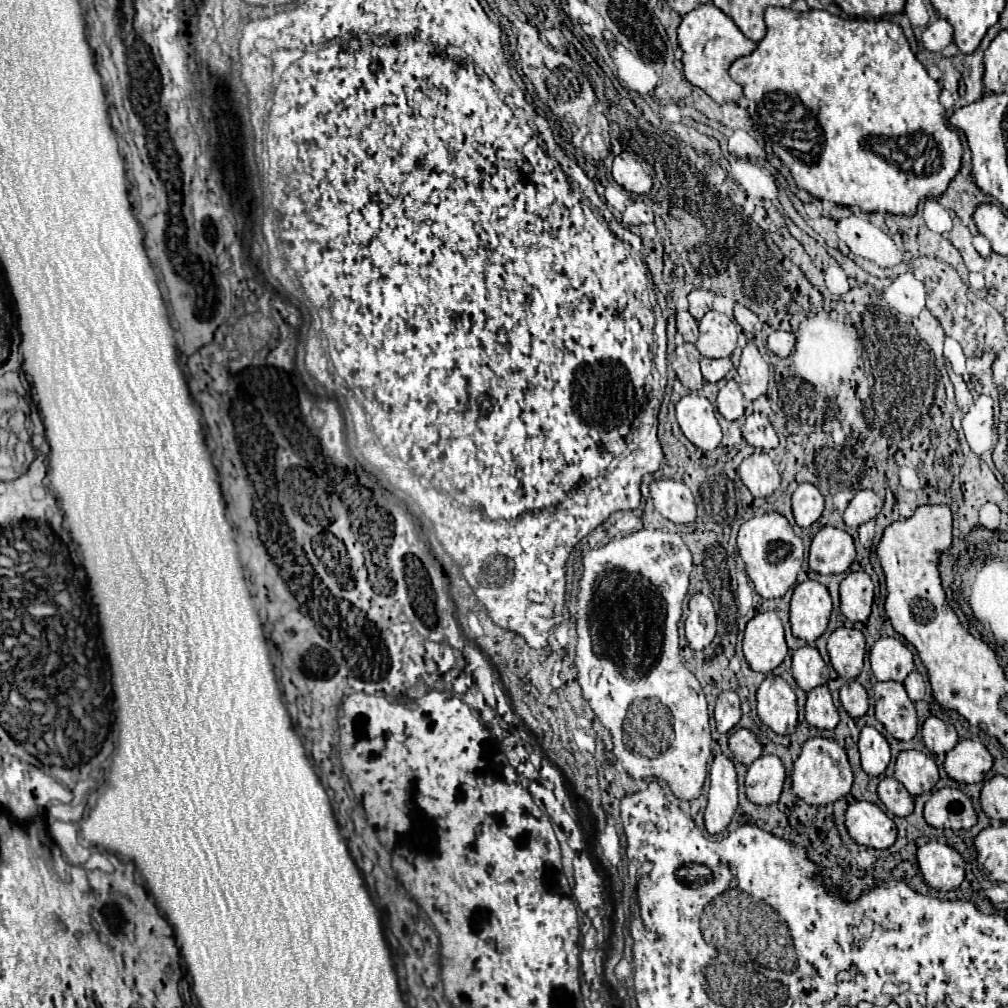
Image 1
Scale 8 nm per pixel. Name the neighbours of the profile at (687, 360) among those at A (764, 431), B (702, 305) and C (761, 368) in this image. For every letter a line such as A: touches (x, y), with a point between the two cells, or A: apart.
A: apart
B: apart
C: apart

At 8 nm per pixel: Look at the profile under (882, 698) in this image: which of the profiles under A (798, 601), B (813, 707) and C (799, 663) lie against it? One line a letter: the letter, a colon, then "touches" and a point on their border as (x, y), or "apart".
A: apart
B: apart
C: apart

